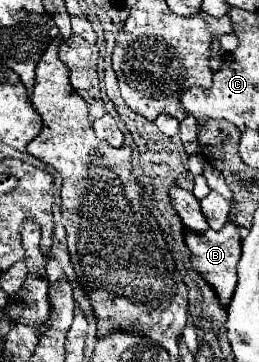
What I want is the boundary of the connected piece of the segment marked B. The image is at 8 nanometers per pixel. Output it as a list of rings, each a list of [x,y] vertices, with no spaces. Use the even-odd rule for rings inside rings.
[[[225,223],[221,231],[207,229],[203,233],[195,233],[189,227],[183,227],[183,239],[189,249],[193,269],[197,269],[201,273],[201,277],[207,281],[207,285],[211,285],[211,289],[215,291],[221,307],[225,307],[237,285],[237,261],[241,255],[241,239],[237,235],[237,227],[233,223]]]

